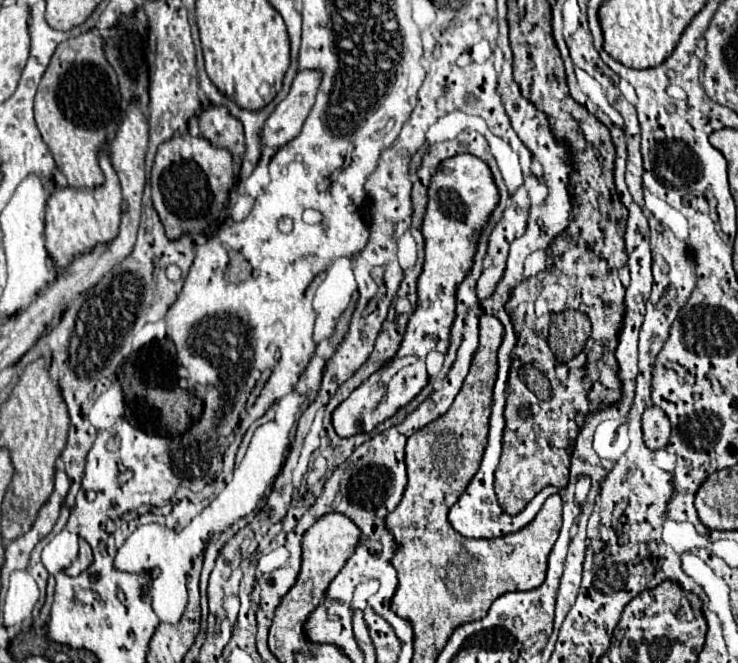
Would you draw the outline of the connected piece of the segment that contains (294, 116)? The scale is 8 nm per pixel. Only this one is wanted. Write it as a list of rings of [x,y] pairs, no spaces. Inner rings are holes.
[[[318,70],[298,72],[288,96],[274,108],[274,112],[262,126],[260,132],[262,150],[282,148],[300,134],[302,124],[314,104],[320,76],[322,74]]]

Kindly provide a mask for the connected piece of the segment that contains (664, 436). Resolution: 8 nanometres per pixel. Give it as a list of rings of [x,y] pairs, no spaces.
[[[650,406],[642,414],[642,432],[644,432],[644,442],[650,450],[666,448],[666,442],[670,438],[670,420],[662,410],[656,406]]]

